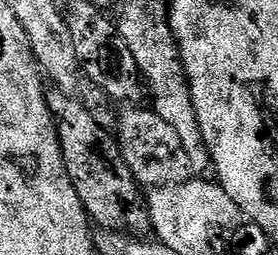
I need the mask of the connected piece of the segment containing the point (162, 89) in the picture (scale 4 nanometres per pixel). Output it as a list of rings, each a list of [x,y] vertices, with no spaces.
[[[130,22],[117,23],[119,34],[128,44],[128,52],[132,52],[132,60],[136,60],[138,73],[144,79],[148,90],[154,93],[152,108],[180,135],[182,150],[188,152],[186,162],[194,172],[206,172],[211,169],[210,150],[204,145],[200,124],[196,120],[196,108],[192,104],[192,92],[186,79],[186,67],[178,55],[178,41],[174,38],[174,30],[168,24],[149,26],[146,22],[138,22],[133,26]]]

